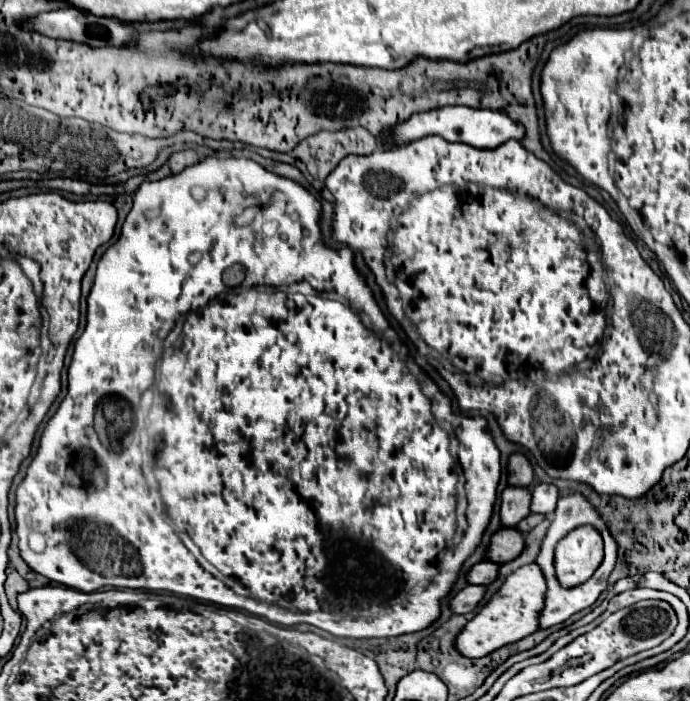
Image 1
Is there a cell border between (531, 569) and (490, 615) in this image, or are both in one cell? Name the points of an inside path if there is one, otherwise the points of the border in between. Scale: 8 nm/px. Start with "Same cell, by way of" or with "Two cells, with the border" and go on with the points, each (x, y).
Same cell, by way of (507, 601)

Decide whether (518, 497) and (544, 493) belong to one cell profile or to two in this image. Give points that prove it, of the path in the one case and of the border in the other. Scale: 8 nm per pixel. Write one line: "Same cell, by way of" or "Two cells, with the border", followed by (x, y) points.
Two cells, with the border (531, 488), (532, 500), (530, 509), (532, 513)

